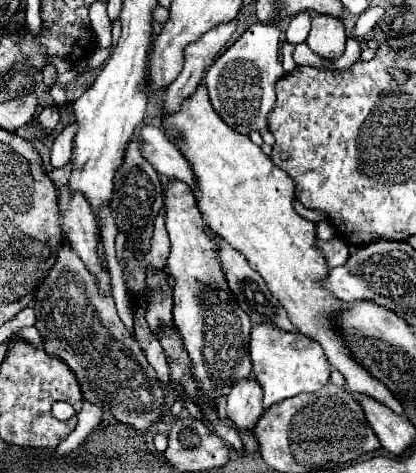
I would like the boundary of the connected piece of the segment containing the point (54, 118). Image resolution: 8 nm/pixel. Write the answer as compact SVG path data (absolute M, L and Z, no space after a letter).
M51 105L51 107L45 107L41 113L39 113L39 125L41 125L41 129L45 131L45 135L49 135L55 127L57 127L57 123L61 121L61 115L59 115L59 107L57 105Z

